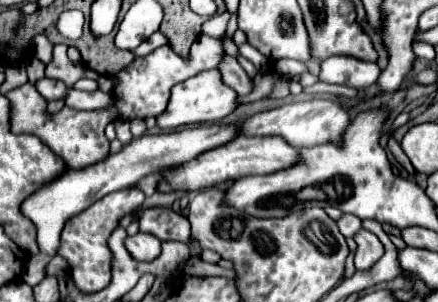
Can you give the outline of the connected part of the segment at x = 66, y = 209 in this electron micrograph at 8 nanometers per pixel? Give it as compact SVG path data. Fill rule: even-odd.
M213 124L213 126L197 126L197 128L177 130L177 132L163 132L163 134L133 138L131 144L123 146L117 154L109 154L109 158L99 160L81 170L67 168L61 174L61 178L55 178L49 184L39 186L39 190L35 190L31 196L25 198L25 202L21 202L21 214L31 218L31 222L37 228L37 242L39 242L40 250L39 254L32 256L25 265L22 280L29 282L29 286L35 286L39 280L43 280L45 266L57 254L59 234L71 216L89 208L93 202L97 202L105 194L129 188L147 174L189 162L197 154L219 148L219 146L231 142L233 138L237 138L239 134L241 134L239 124L221 124L221 126Z

